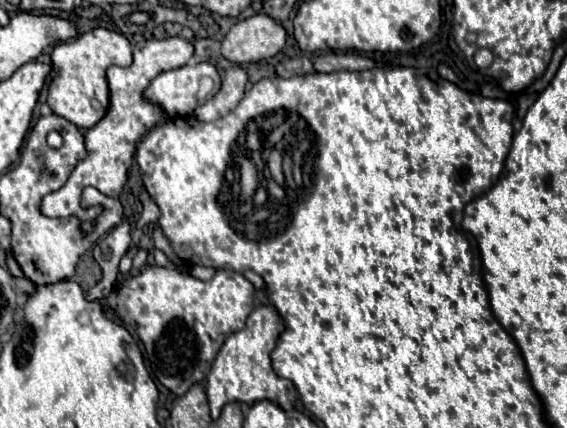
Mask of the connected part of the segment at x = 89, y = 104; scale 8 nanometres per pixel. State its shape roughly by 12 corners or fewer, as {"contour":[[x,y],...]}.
{"contour":[[95,28],[51,52],[47,104],[89,130],[109,110],[107,68],[129,40]]}

